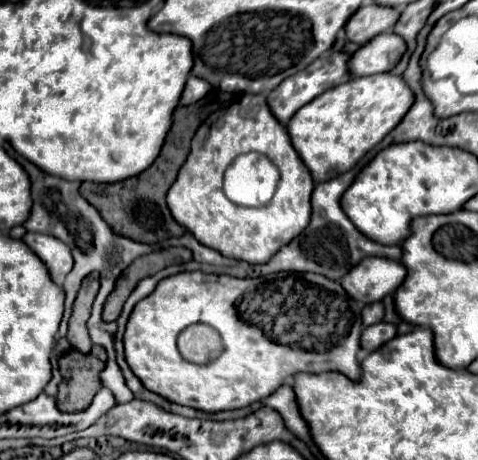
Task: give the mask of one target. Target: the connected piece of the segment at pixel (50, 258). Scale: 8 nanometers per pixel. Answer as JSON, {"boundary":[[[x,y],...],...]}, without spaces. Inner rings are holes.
{"boundary":[[[25,233],[23,243],[29,245],[29,249],[47,265],[51,279],[57,285],[61,285],[65,275],[73,267],[73,257],[69,253],[69,247],[65,247],[55,237],[49,237],[43,233]]]}

